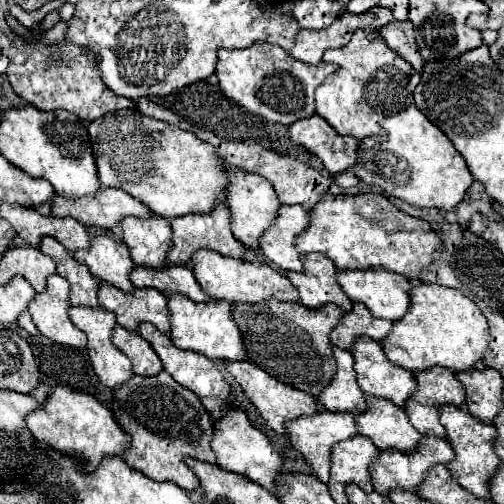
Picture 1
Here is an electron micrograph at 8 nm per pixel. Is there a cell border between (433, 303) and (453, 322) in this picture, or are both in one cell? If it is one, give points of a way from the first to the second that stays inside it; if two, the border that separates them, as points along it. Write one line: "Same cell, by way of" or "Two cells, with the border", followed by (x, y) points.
Same cell, by way of (442, 307)

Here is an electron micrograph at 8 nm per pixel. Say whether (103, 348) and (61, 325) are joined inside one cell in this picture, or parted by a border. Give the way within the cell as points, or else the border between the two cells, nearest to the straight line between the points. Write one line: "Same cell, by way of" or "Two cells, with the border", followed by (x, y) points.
Two cells, with the border (71, 306), (68, 309), (70, 321), (80, 331), (85, 333), (87, 337), (86, 348)

